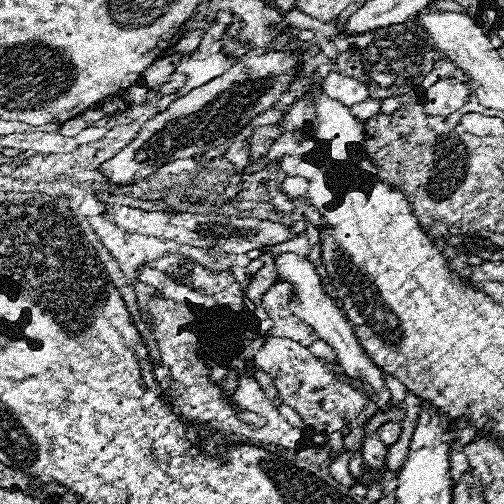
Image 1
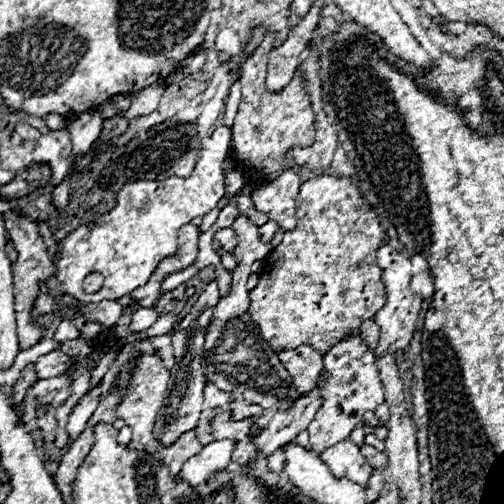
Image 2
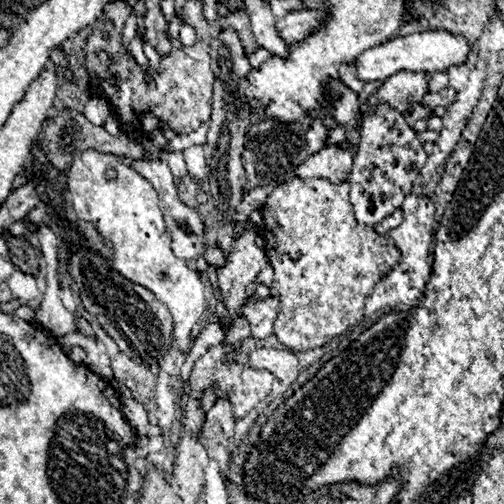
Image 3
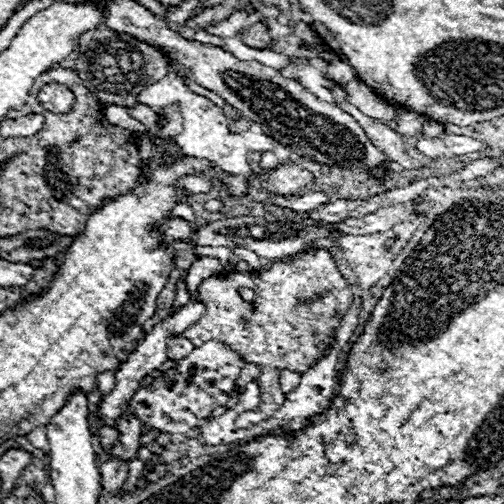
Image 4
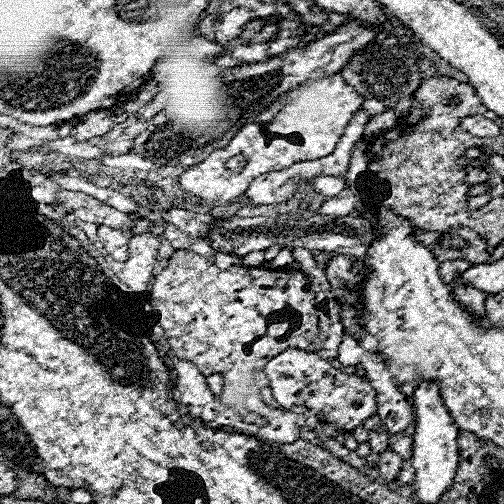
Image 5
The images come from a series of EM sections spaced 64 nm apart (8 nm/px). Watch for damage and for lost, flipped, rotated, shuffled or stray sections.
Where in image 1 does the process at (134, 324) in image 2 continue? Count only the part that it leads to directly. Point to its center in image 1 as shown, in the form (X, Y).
(294, 187)

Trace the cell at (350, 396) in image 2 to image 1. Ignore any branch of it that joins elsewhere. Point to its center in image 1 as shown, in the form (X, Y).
(327, 404)

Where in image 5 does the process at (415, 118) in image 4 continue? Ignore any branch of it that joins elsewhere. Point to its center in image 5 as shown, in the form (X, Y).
(99, 122)

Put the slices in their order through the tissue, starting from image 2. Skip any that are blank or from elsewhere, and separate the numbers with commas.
2, 3, 5, 4, 1

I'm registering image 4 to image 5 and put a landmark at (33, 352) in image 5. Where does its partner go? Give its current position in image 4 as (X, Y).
(470, 352)

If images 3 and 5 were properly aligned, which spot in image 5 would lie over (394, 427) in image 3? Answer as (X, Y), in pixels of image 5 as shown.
(65, 380)

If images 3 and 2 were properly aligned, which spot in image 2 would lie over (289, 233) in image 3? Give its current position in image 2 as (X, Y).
(282, 283)

